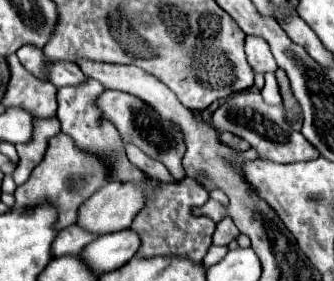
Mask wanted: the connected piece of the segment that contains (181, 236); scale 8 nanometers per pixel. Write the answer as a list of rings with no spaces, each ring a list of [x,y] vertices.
[[[185,177],[179,183],[161,183],[161,189],[153,191],[147,199],[145,209],[135,217],[131,229],[141,237],[141,249],[137,257],[157,257],[157,255],[183,255],[201,263],[211,247],[211,237],[215,223],[201,215],[193,215],[193,207],[201,207],[209,199],[209,193],[193,179]]]

